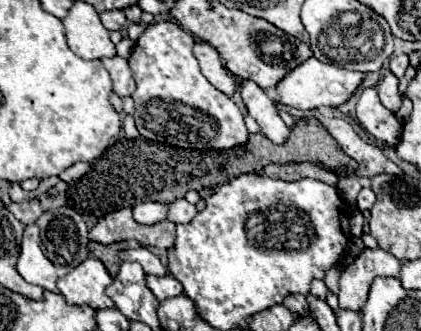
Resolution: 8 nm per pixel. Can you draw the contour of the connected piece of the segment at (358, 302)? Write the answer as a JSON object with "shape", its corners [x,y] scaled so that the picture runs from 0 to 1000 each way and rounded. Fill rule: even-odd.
{"shape":[[[907,749],[865,755],[836,798],[822,804],[808,840],[808,931],[855,937],[874,900],[874,870],[893,834],[945,840],[950,798]]]}

